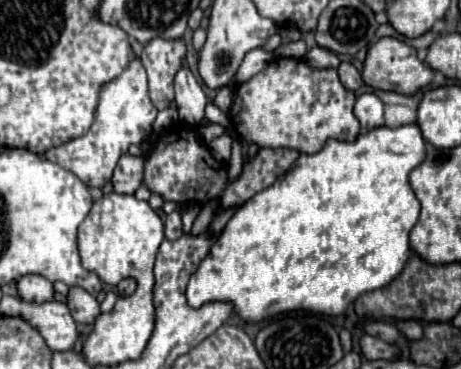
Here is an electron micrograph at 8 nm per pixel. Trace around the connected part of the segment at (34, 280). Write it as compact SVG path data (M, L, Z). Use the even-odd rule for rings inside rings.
M24 275L18 279L18 295L28 303L44 303L54 299L52 283L42 275Z

